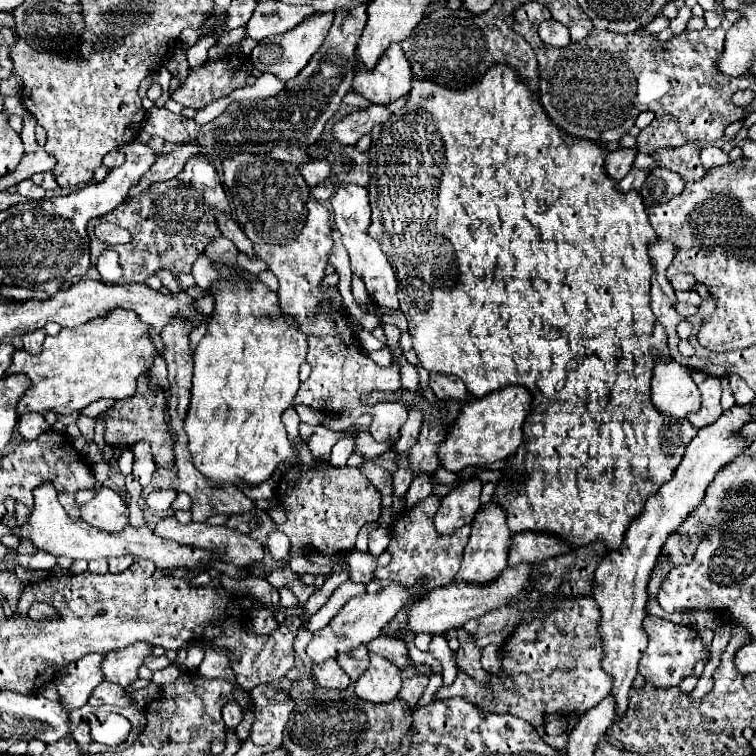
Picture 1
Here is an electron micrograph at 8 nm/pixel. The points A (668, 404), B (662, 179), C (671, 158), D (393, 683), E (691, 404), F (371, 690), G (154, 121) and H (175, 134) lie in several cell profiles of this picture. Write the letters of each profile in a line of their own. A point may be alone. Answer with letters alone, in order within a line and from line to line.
A E
B
C
D F
G H

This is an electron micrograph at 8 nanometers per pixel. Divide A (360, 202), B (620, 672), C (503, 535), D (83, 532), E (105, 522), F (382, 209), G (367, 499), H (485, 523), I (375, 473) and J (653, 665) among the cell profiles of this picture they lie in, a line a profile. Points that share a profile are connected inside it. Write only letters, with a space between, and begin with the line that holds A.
A
B
C H
D
E
F
G
I
J

